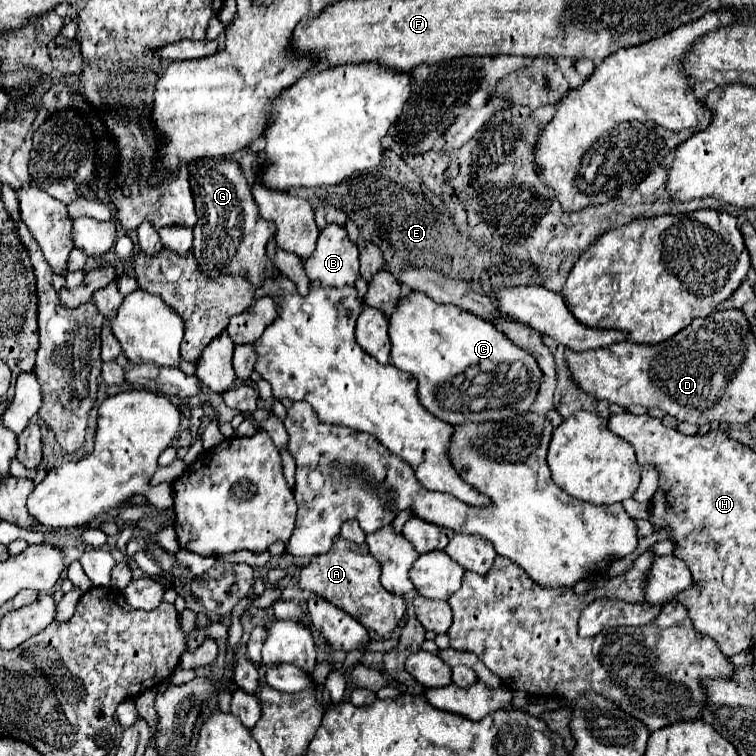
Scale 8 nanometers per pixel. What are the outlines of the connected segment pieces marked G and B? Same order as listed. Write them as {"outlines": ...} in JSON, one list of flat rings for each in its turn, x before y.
{"outlines":[[[195,159,189,163,189,185,199,217,193,229,193,255,201,271,211,277,221,273,247,275,255,287,259,287,265,277,275,277,277,269,265,255,265,245,269,237,275,235,275,229,271,221,259,215,241,165,233,159]],[[329,223,323,231,319,231,317,247,313,255,305,259,305,271,311,281,321,281,323,287,355,283,359,275,359,257,345,227]]]}

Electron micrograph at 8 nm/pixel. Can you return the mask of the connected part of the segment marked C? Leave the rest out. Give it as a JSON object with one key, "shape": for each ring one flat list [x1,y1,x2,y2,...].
{"shape":[[411,291,399,299,393,315,389,317,391,337,391,365,399,371,407,371,417,379,419,403,445,423,461,421,499,421,513,417,515,413,527,413,539,391,541,369,537,361,513,345,503,333,493,329,493,323,453,305,435,303,431,297,419,291]]}

